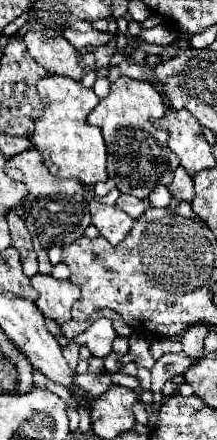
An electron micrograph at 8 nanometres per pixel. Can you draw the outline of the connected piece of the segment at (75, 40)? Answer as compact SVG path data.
M78 20L76 24L72 24L72 28L66 28L64 38L76 50L82 50L82 48L90 48L90 46L96 48L96 46L102 46L102 44L110 44L110 38L114 38L114 34L112 32L98 32L88 22Z

